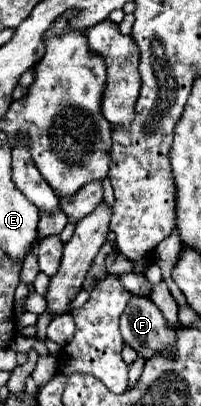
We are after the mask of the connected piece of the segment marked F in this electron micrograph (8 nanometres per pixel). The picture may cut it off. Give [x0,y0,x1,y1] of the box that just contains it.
[120,295,176,359]

